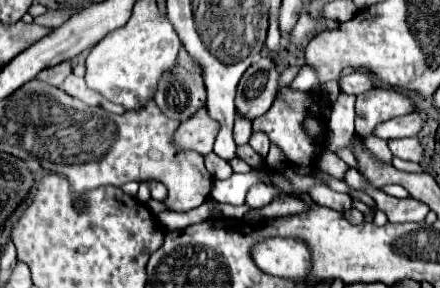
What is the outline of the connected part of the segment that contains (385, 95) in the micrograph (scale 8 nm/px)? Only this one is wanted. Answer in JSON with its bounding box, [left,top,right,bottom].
[355,89,413,137]

